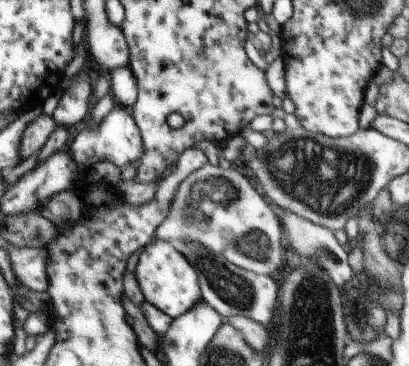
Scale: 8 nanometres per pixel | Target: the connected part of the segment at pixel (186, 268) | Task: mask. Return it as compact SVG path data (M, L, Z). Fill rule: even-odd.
M155 239L152 244L147 244L137 257L139 260L135 275L145 300L170 318L184 315L203 300L200 275L188 264L186 256L182 256L174 246L170 246L169 241Z

